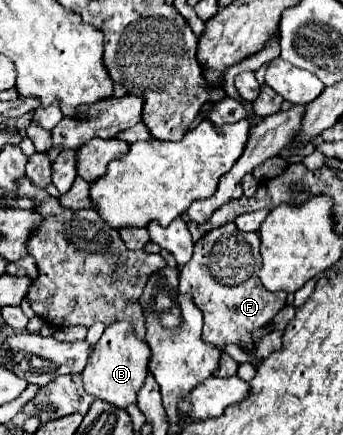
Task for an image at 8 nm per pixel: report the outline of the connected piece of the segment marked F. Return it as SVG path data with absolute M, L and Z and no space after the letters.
M229 222L227 226L219 226L205 236L201 236L195 242L195 252L193 258L179 268L179 294L191 294L195 306L203 312L205 316L205 326L203 326L203 340L207 344L217 346L223 350L227 344L237 344L241 350L253 348L253 330L267 326L275 314L285 306L285 292L269 292L265 286L259 282L257 270L261 268L261 254L259 254L259 234L257 232L241 232L235 222Z

